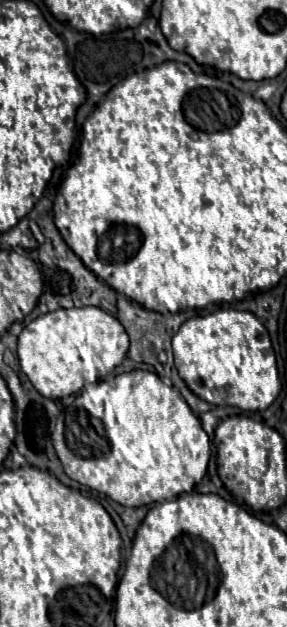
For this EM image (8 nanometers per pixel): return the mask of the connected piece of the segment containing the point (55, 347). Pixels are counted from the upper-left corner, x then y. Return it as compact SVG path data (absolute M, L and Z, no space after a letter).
M100 307L56 309L40 315L18 337L17 357L30 383L48 399L64 399L78 393L86 377L97 382L111 374L128 353L128 333L120 321Z

